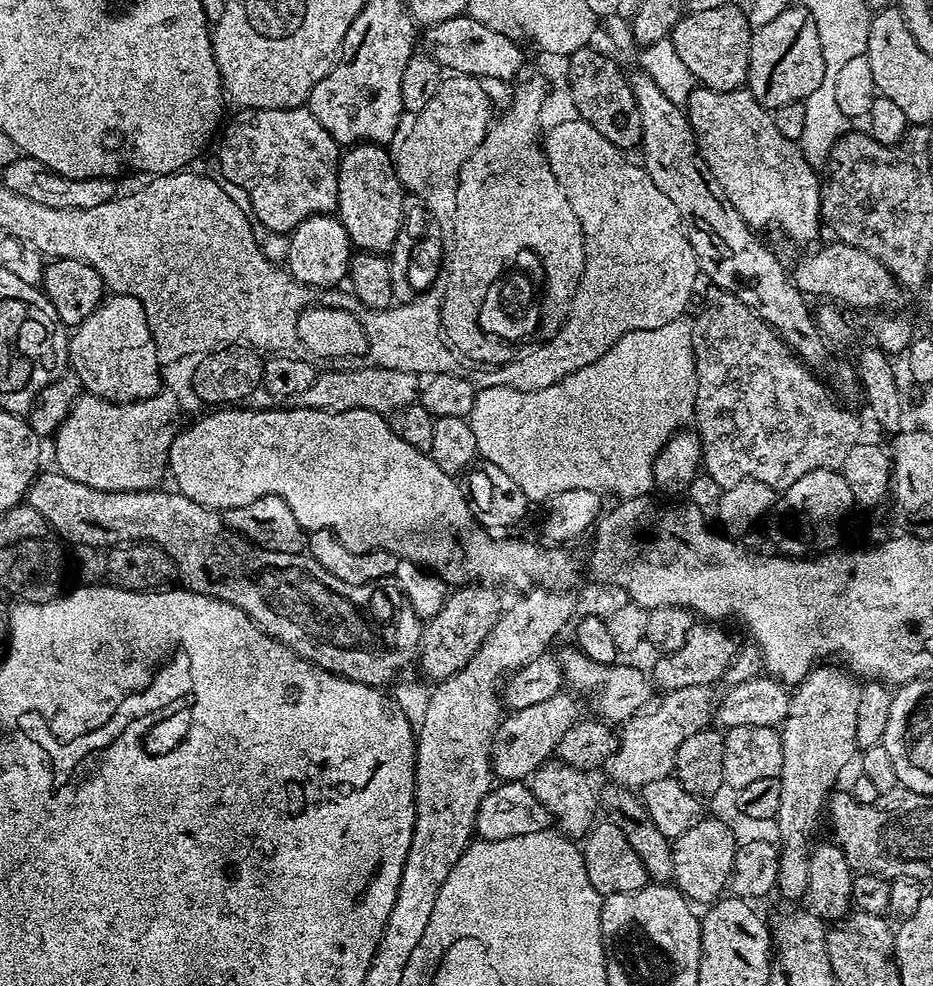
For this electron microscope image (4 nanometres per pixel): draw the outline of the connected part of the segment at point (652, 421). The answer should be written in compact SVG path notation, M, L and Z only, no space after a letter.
M681 318L654 330L634 330L618 338L598 362L582 366L582 370L570 374L562 382L546 386L546 390L519 392L510 387L480 388L467 422L478 442L479 459L510 474L529 502L547 502L566 490L613 492L616 498L629 500L653 491L656 455L695 414L696 363L692 325Z

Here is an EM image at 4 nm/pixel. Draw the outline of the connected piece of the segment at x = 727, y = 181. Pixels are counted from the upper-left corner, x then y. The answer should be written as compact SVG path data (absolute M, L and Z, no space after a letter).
M703 86L692 89L686 101L688 121L696 135L700 157L706 162L710 174L718 182L724 197L742 214L742 218L754 230L777 228L784 236L789 236L796 244L808 244L822 229L820 218L821 177L816 177L817 169L804 157L797 141L785 138L774 126L771 111L758 103L747 87L735 88L729 92L710 90Z

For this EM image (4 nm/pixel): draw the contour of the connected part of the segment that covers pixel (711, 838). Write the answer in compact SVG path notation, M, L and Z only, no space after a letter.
M697 819L684 833L675 837L672 857L674 874L672 880L680 893L687 896L693 905L711 905L725 895L732 878L734 854L738 839L720 820Z

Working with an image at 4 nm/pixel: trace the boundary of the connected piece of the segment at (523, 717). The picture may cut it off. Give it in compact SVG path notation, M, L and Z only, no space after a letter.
M561 690L554 698L538 702L538 706L526 706L526 710L509 711L500 721L492 739L492 771L501 781L527 781L533 772L553 759L562 734L576 725L576 704Z

